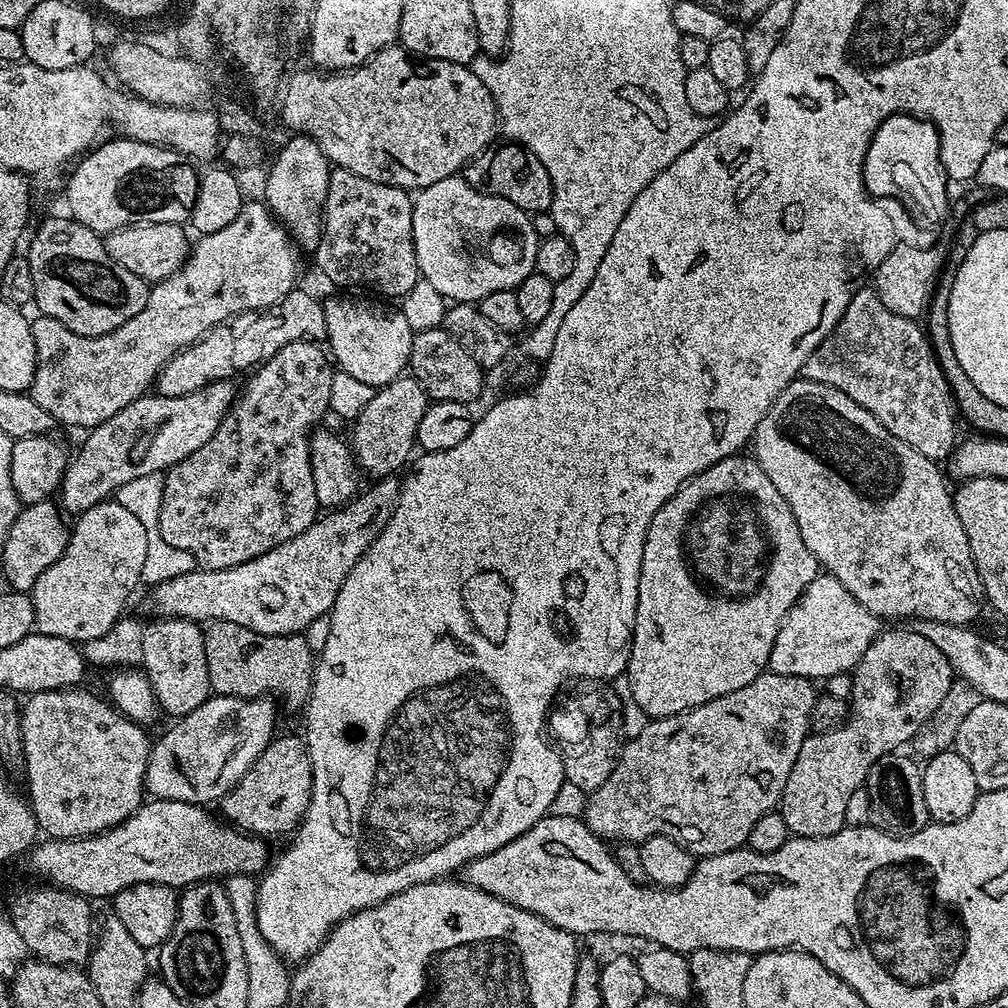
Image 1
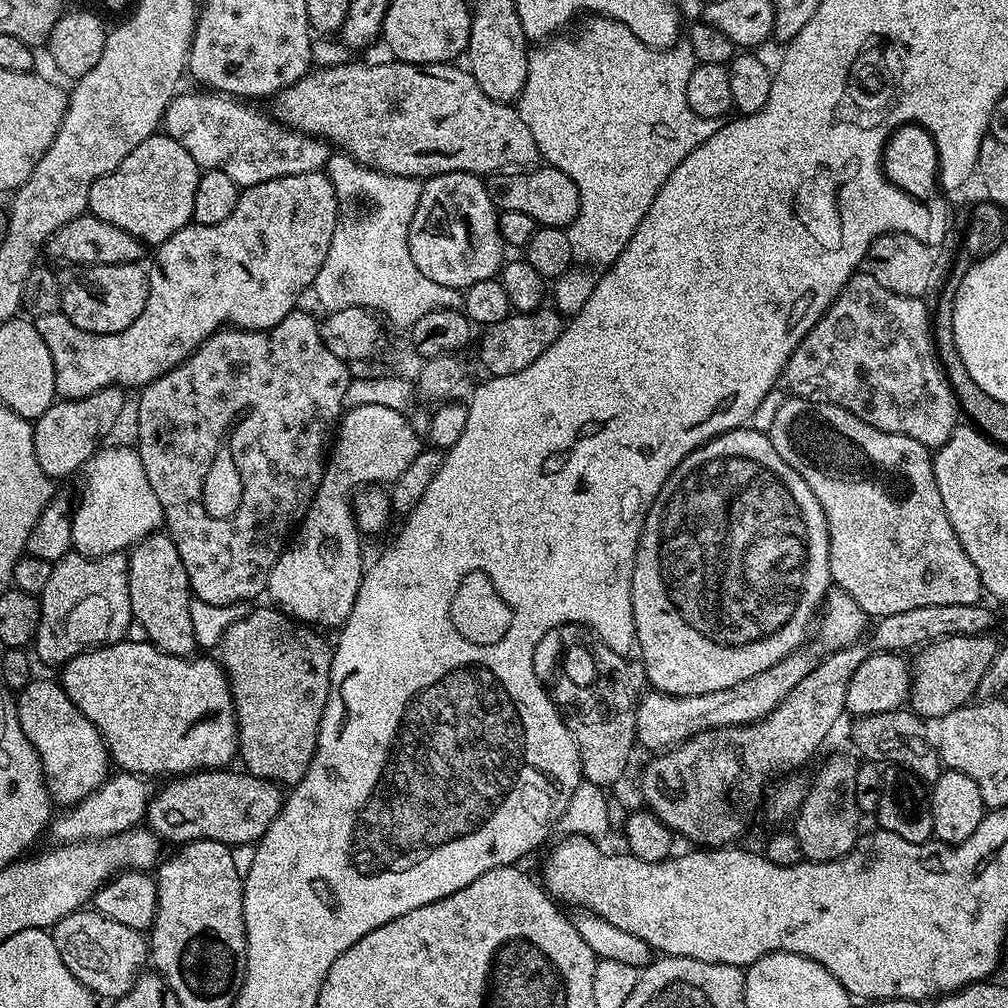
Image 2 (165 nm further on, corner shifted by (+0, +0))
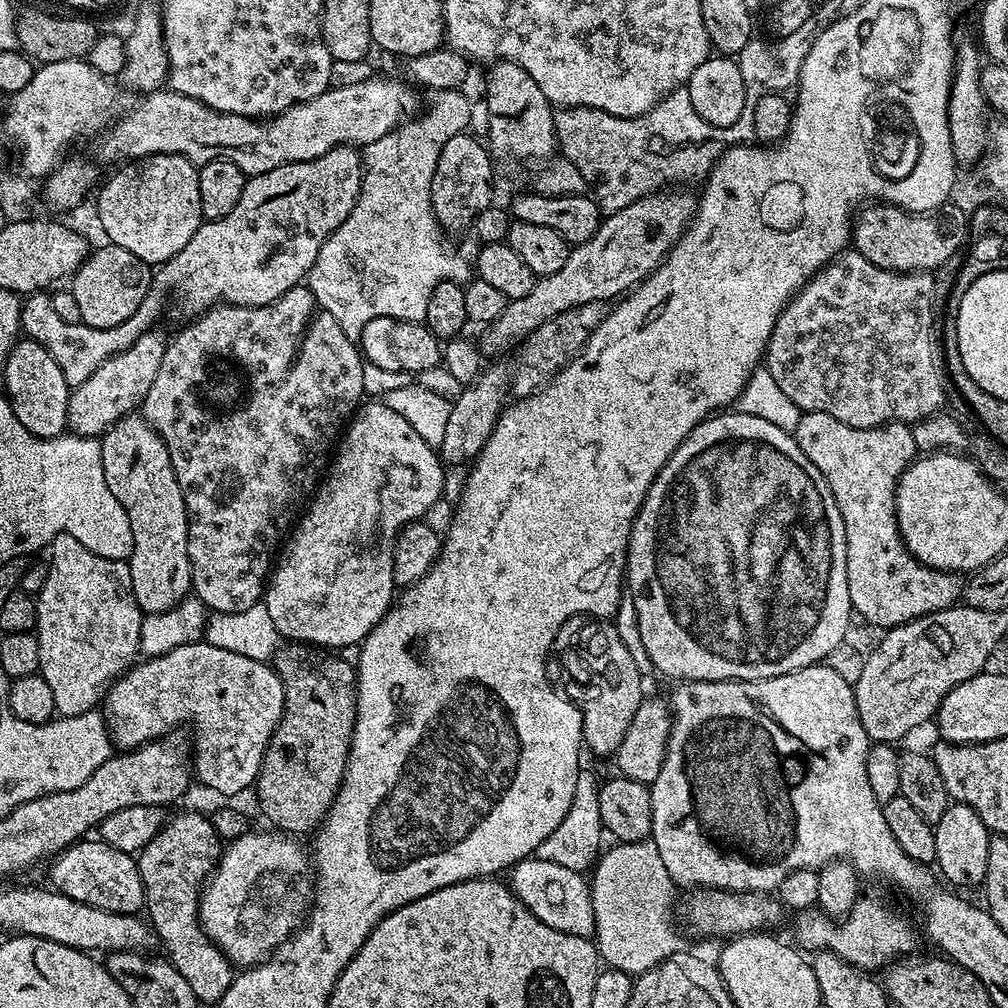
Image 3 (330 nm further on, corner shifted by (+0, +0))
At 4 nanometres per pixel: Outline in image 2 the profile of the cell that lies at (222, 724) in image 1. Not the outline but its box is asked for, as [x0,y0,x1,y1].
[50,771,154,844]

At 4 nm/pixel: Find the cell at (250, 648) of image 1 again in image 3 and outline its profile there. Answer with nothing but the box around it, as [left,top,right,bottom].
[254,642,356,834]

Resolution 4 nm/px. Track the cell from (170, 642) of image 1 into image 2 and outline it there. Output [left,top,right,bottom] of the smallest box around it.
[128,531,198,656]

